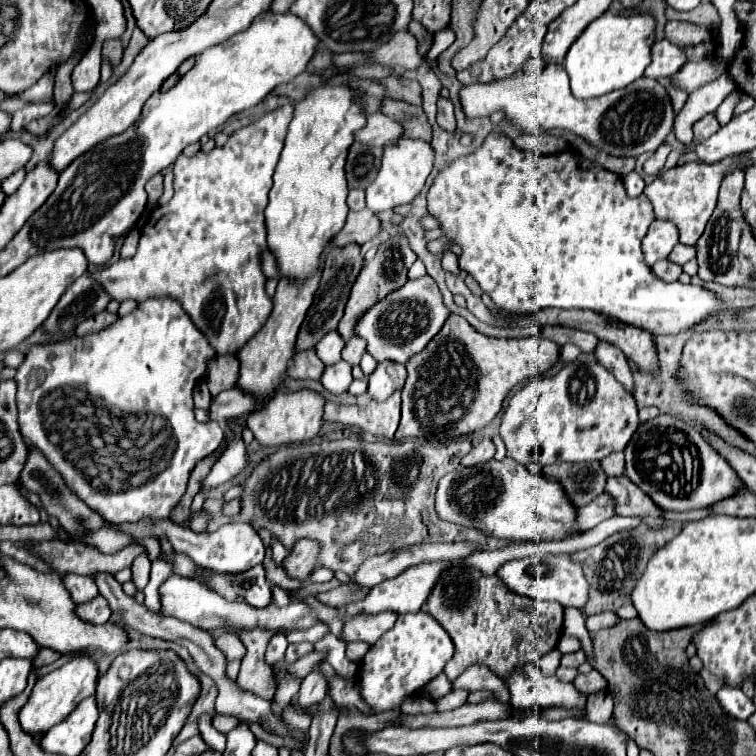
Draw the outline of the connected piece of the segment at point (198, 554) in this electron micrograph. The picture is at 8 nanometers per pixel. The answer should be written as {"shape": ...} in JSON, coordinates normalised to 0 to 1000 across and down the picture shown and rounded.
{"shape":[[[208,688],[208,690],[187,690],[187,693],[160,693],[155,696],[160,704],[168,704],[173,709],[189,712],[189,709],[208,709],[213,712],[216,706],[224,712],[224,717],[229,720],[231,730],[242,730],[247,733],[263,751],[269,754],[279,754],[279,757],[290,757],[290,759],[316,759],[324,757],[340,746],[348,743],[351,738],[351,725],[348,717],[343,712],[343,706],[321,690],[303,690],[298,696],[292,696],[287,704],[282,706],[258,706],[255,701],[247,701],[237,693],[229,693],[226,688]]]}

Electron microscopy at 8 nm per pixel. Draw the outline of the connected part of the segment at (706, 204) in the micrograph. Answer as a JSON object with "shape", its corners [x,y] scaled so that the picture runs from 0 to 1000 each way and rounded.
{"shape":[[[987,204],[959,209],[948,217],[930,217],[930,214],[917,214],[917,217],[903,217],[893,220],[890,225],[882,225],[880,230],[869,233],[858,246],[853,246],[853,259],[861,265],[866,288],[872,291],[888,291],[898,302],[898,320],[906,325],[919,325],[925,312],[933,304],[935,291],[940,288],[948,267],[948,254],[956,238],[959,225],[975,214],[988,214]]]}

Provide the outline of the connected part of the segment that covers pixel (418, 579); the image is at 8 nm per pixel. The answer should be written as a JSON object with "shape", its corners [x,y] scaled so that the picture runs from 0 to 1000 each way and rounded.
{"shape":[[[567,743],[567,746],[554,746],[554,749],[546,749],[546,751],[538,751],[533,759],[528,759],[525,765],[517,765],[517,767],[509,767],[504,770],[501,775],[491,778],[485,783],[483,791],[478,794],[470,794],[470,796],[462,796],[459,799],[459,807],[456,807],[456,815],[459,817],[470,817],[472,812],[501,812],[507,807],[517,807],[517,810],[525,810],[525,812],[536,812],[536,810],[554,810],[557,799],[565,794],[565,788],[570,786],[578,765],[583,762],[583,757],[589,751],[594,751],[599,746],[594,743]]]}

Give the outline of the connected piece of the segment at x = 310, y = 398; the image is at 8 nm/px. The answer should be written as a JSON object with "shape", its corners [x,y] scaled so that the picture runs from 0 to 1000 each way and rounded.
{"shape":[[[369,516],[358,532],[353,532],[343,545],[327,550],[327,566],[335,571],[337,582],[345,590],[372,590],[372,587],[390,587],[390,585],[409,585],[419,577],[427,561],[427,534],[430,526],[411,516],[396,519],[374,519]]]}

